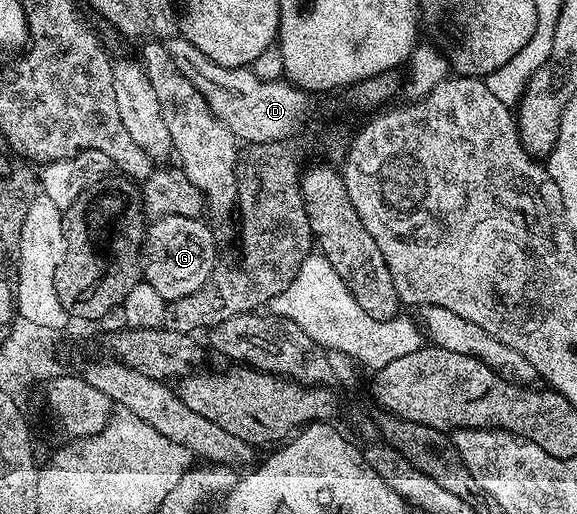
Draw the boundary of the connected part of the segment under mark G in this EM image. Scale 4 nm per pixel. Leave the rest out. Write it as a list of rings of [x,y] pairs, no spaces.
[[[163,216],[152,219],[148,223],[143,247],[143,278],[165,298],[167,303],[179,300],[183,296],[191,296],[191,292],[203,288],[203,284],[209,281],[218,269],[217,242],[213,239],[212,232],[203,223],[201,218],[187,216]]]

